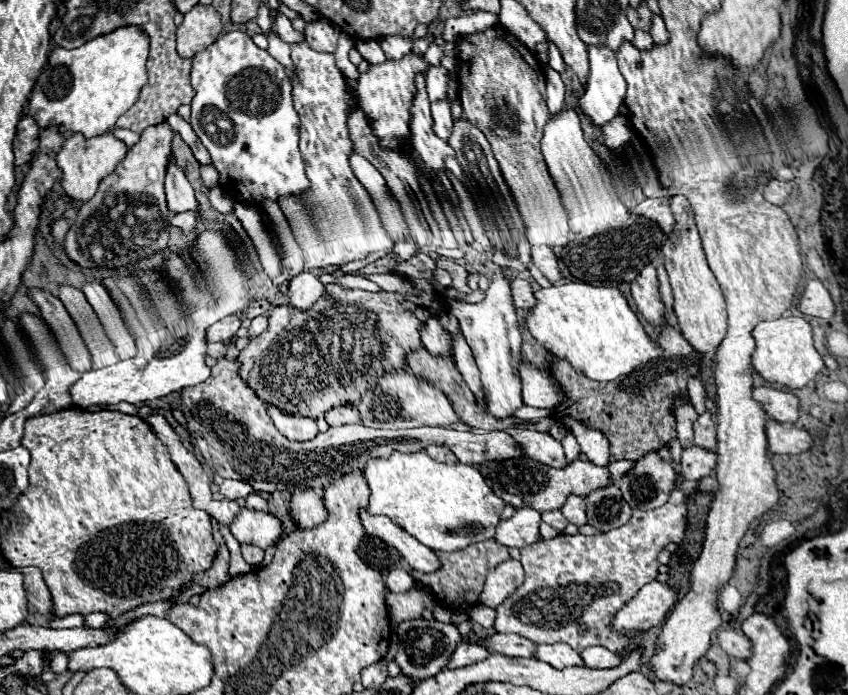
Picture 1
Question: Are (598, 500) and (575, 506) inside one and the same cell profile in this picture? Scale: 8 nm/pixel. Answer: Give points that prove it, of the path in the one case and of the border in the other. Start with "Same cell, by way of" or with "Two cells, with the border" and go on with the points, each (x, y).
Two cells, with the border (585, 497), (587, 506), (587, 523)

